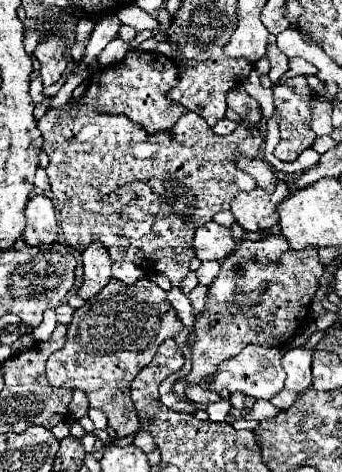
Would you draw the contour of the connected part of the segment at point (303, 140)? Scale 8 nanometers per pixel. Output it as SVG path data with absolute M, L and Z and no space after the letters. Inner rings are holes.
M294 76L288 82L274 84L274 108L278 114L280 142L274 156L282 162L294 162L306 148L312 146L316 134L310 130L312 90L304 76ZM298 140L298 152L292 152L292 142Z

